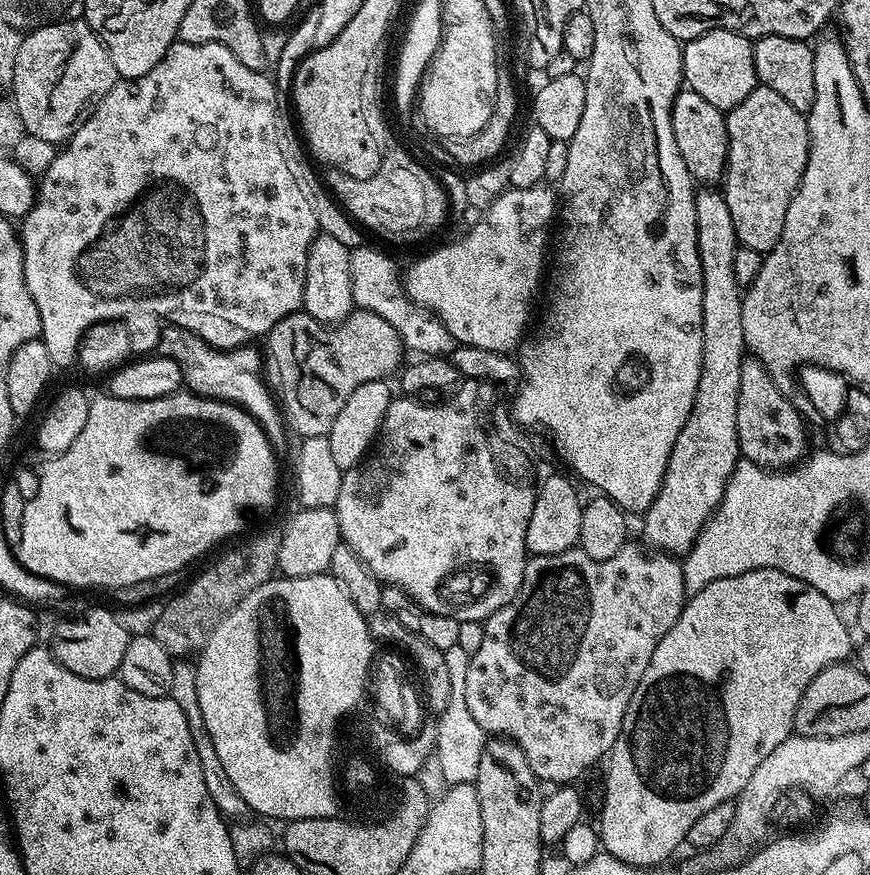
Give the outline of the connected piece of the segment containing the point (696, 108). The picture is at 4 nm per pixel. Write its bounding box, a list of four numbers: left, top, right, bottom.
[670,87,728,186]

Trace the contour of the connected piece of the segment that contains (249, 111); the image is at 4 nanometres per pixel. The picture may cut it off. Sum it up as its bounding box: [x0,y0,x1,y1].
[22,40,318,369]

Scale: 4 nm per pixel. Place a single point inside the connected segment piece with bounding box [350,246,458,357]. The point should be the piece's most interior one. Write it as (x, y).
(377, 286)

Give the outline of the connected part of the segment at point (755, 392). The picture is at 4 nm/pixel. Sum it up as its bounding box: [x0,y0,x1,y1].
[738,358,809,470]

